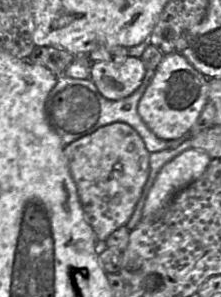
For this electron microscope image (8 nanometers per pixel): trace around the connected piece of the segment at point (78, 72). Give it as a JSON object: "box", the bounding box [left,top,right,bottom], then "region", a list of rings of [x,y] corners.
{"box":[46,56,188,153],"region":[[[77,56],[65,69],[63,75],[58,76],[57,83],[46,100],[47,121],[60,136],[65,146],[113,122],[125,122],[133,127],[141,136],[150,153],[176,148],[188,139],[188,136],[170,140],[162,139],[148,128],[138,114],[139,100],[155,75],[155,70],[146,70],[142,84],[131,95],[119,100],[109,100],[98,91],[90,78],[92,63],[87,56]]]}

